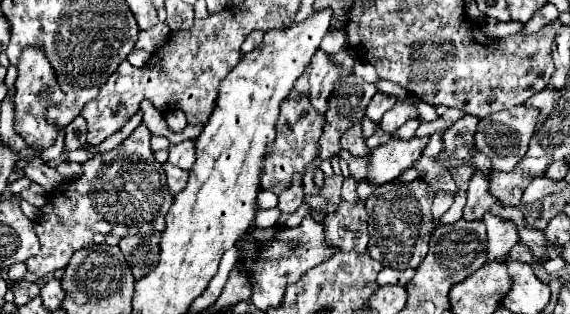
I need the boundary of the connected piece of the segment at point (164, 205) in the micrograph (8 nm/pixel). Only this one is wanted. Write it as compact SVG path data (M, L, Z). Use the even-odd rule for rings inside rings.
M142 123L116 149L100 153L86 161L84 175L64 181L56 187L34 221L40 239L40 253L26 261L26 269L44 277L68 265L74 251L90 247L94 233L102 235L150 235L164 231L164 217L172 205L172 195L166 185L164 167L154 159L150 149L152 133Z

